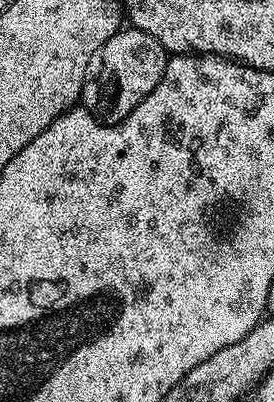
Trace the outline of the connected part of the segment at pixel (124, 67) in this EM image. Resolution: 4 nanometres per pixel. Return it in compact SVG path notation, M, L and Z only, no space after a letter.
M132 26L118 30L92 53L84 73L80 105L109 125L122 122L159 84L166 61L165 48L151 34Z

